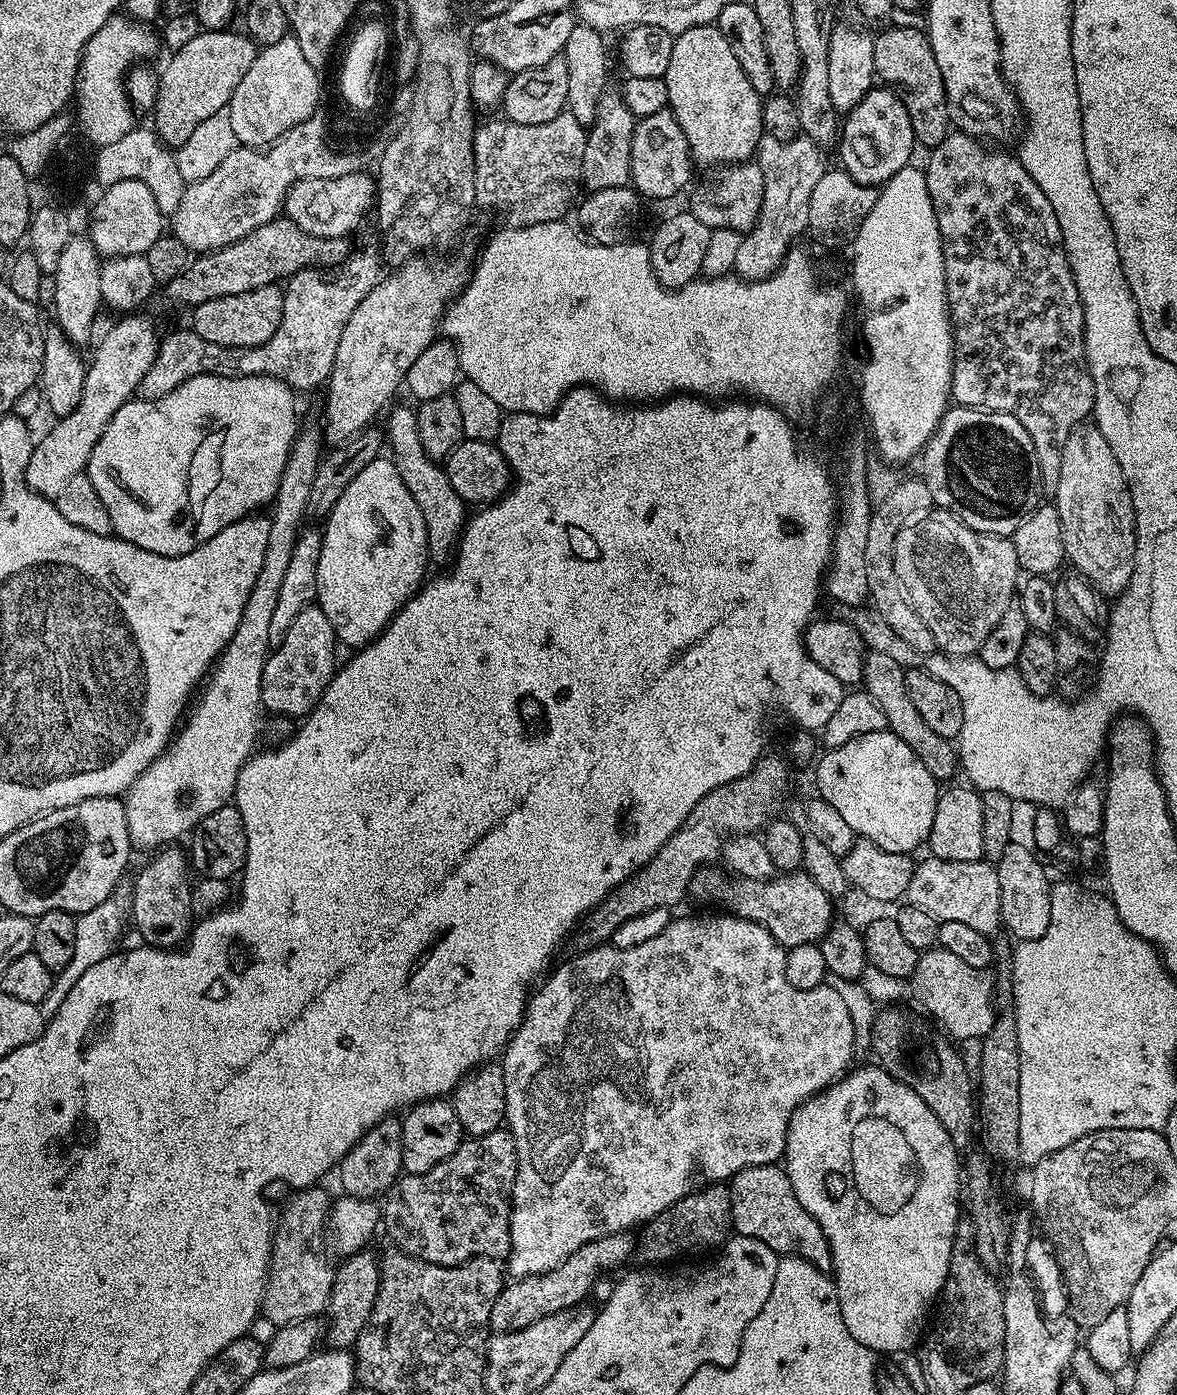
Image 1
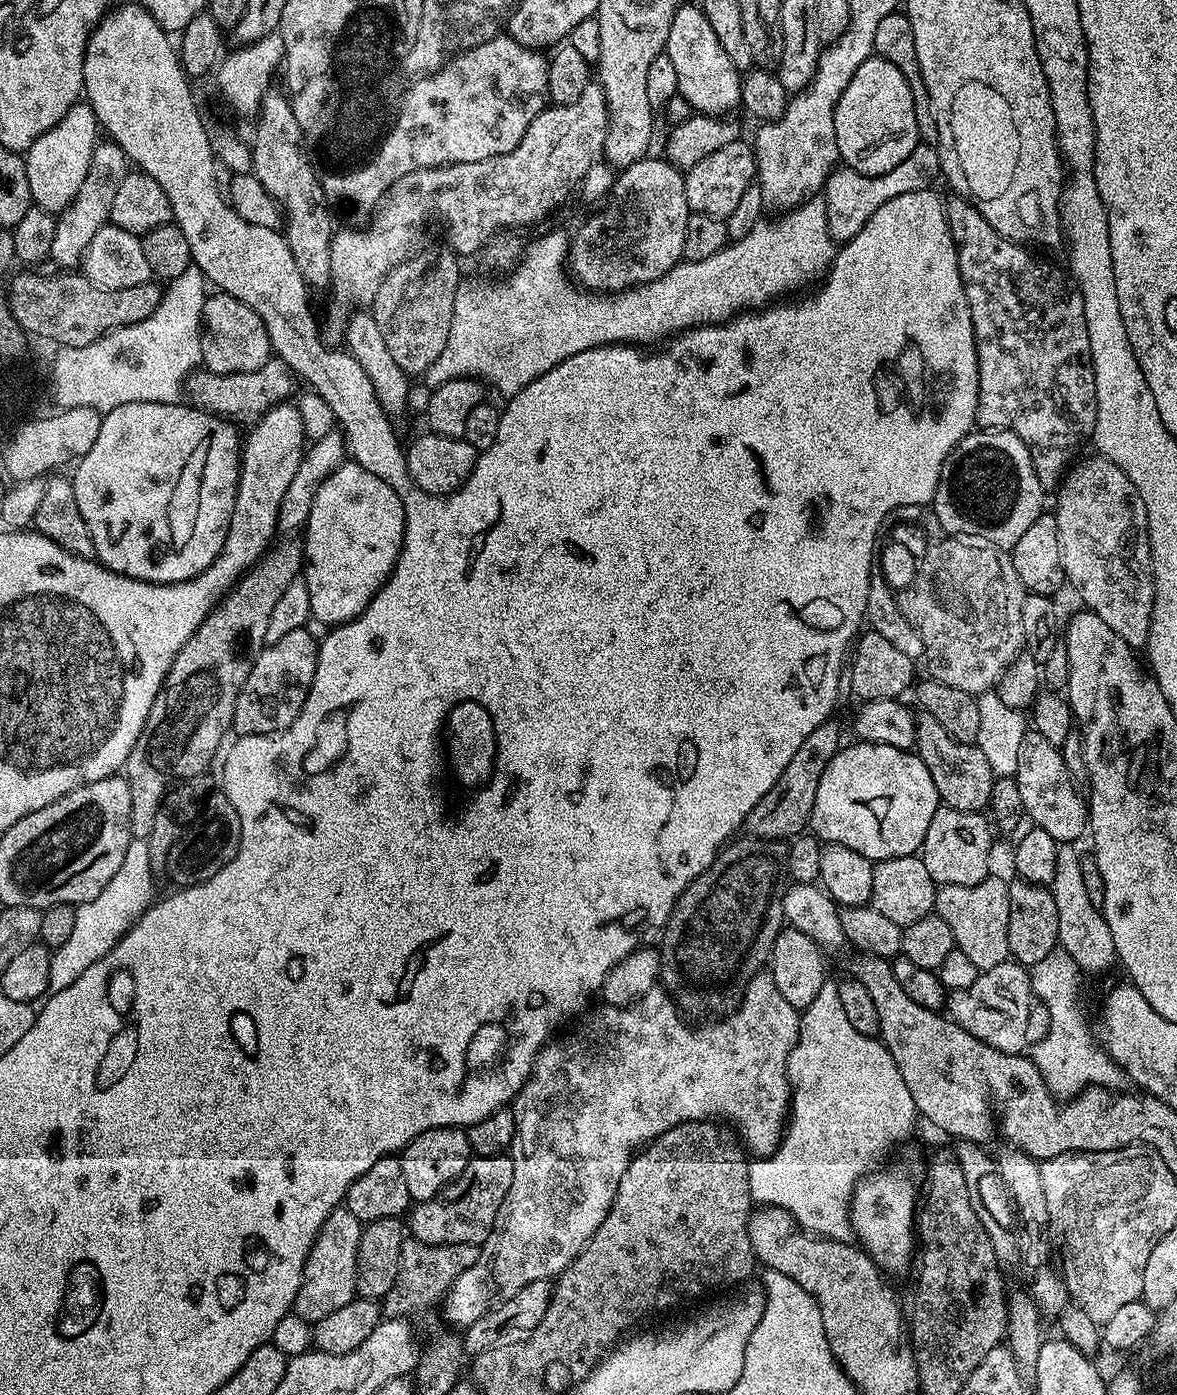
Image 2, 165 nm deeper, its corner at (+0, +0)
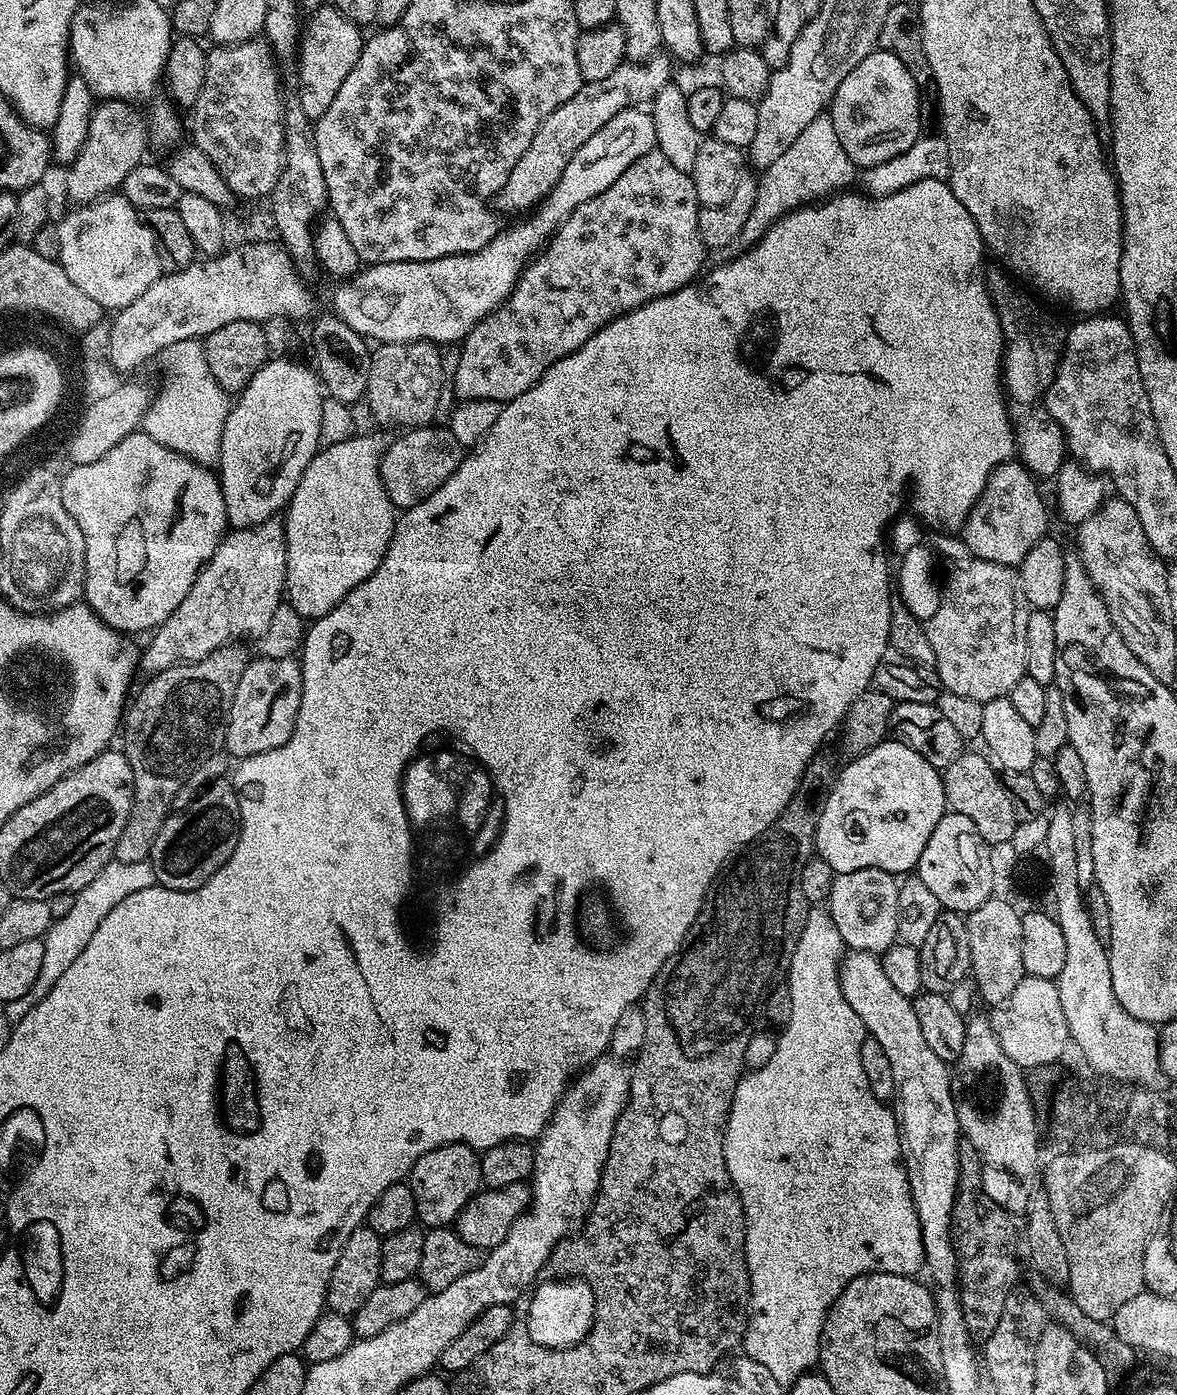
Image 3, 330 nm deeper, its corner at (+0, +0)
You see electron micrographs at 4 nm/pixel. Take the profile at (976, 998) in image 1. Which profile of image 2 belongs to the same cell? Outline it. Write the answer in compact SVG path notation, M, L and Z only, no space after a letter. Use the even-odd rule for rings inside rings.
M1011 958L981 972L966 990L951 993L946 1000L946 1012L959 1028L1003 1052L1027 1053L1048 1033L1048 1011L1034 994L1029 969Z

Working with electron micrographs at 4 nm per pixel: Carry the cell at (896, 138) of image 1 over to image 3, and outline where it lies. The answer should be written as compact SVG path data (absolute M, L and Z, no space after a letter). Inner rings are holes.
M877 50L871 52L838 86L838 90L832 95L830 101L830 115L834 122L834 131L838 134L838 142L842 142L842 150L850 154L850 158L856 163L857 169L873 168L914 146L914 142L920 139L920 92L921 85L914 82L910 70L902 66L902 61L894 58L894 54Z

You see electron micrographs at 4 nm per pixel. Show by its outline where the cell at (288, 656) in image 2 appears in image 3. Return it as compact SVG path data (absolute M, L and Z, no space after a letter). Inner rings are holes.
M296 656L286 658L259 658L249 659L248 665L242 670L242 678L238 678L238 690L234 690L232 705L226 717L228 729L224 735L224 748L229 757L243 758L272 753L274 749L281 748L290 738L298 718L298 706L302 702L302 670L300 661Z

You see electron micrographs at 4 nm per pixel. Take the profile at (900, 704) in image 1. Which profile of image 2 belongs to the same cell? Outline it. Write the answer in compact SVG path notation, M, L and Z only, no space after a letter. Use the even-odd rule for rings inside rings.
M920 714L916 717L914 751L926 770L930 770L930 778L934 778L934 790L938 790L941 805L963 812L983 813L987 809L994 773L990 762L986 762L986 754L982 754L975 744L963 744L950 738L936 719Z

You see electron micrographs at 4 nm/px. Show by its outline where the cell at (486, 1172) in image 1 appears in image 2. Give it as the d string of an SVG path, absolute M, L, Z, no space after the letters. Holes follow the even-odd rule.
M473 1155L466 1170L462 1170L462 1174L446 1185L438 1196L421 1200L411 1209L411 1235L427 1244L483 1245L485 1238L492 1232L494 1218L498 1218L498 1206L502 1206L502 1198L506 1198L510 1182L514 1182L511 1155Z

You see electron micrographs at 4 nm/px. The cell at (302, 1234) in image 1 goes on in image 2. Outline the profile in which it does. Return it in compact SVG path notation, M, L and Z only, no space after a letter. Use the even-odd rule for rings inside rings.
M345 1206L338 1207L326 1218L304 1267L302 1286L296 1295L294 1313L309 1325L317 1324L326 1314L342 1310L357 1299L358 1242L362 1223Z

